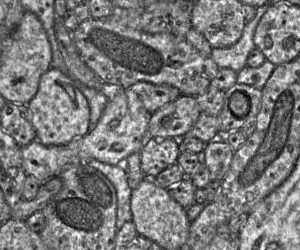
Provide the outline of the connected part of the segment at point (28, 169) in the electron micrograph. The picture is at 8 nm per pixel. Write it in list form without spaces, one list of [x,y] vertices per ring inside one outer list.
[[[110,89],[109,100],[96,126],[86,135],[64,145],[47,146],[39,140],[21,147],[23,167],[27,175],[46,181],[70,165],[86,162],[90,158],[112,165],[121,165],[133,153],[140,153],[148,136],[151,117],[138,95],[130,89]]]

